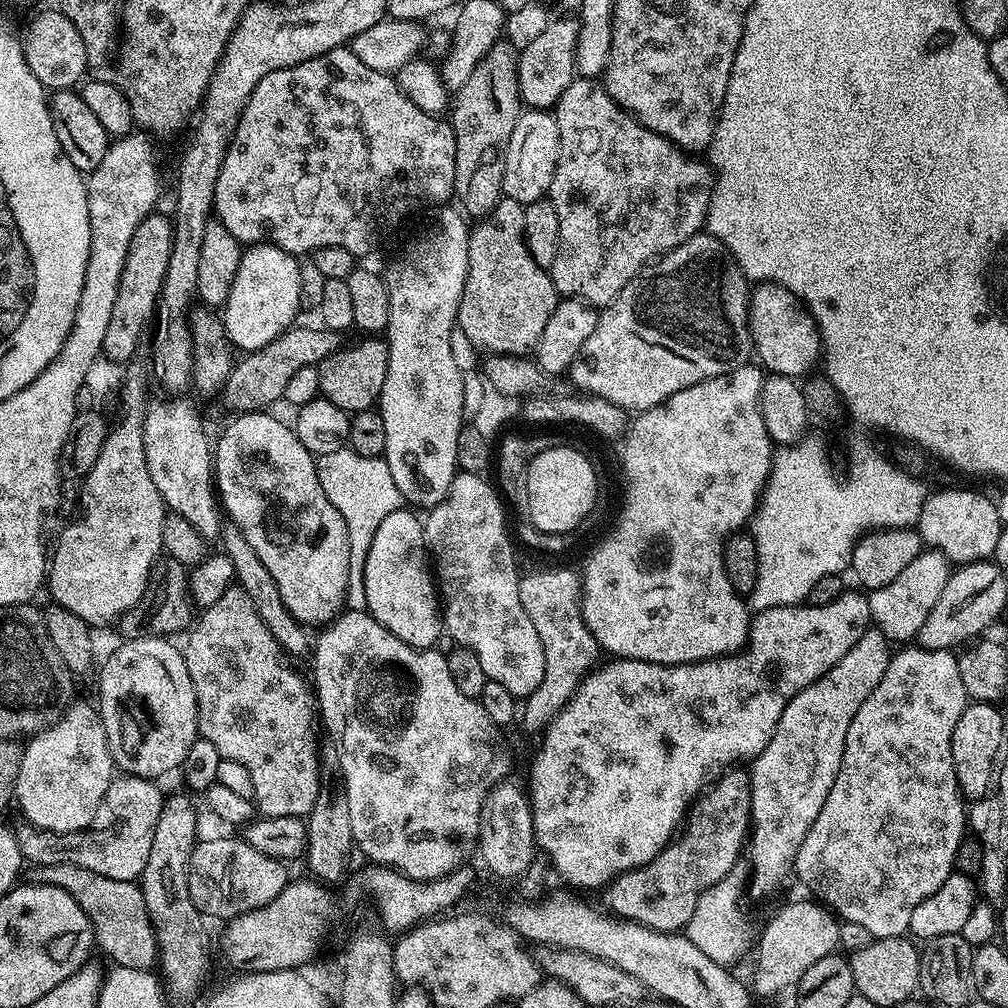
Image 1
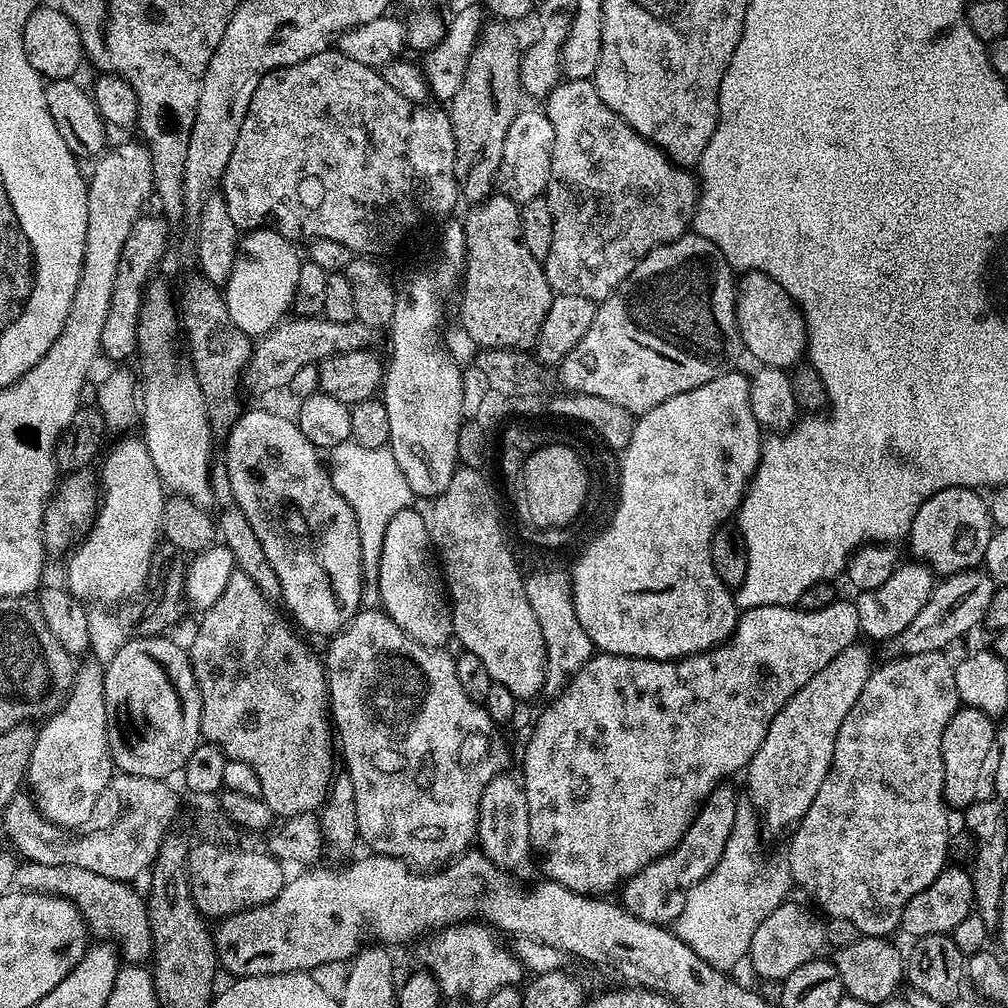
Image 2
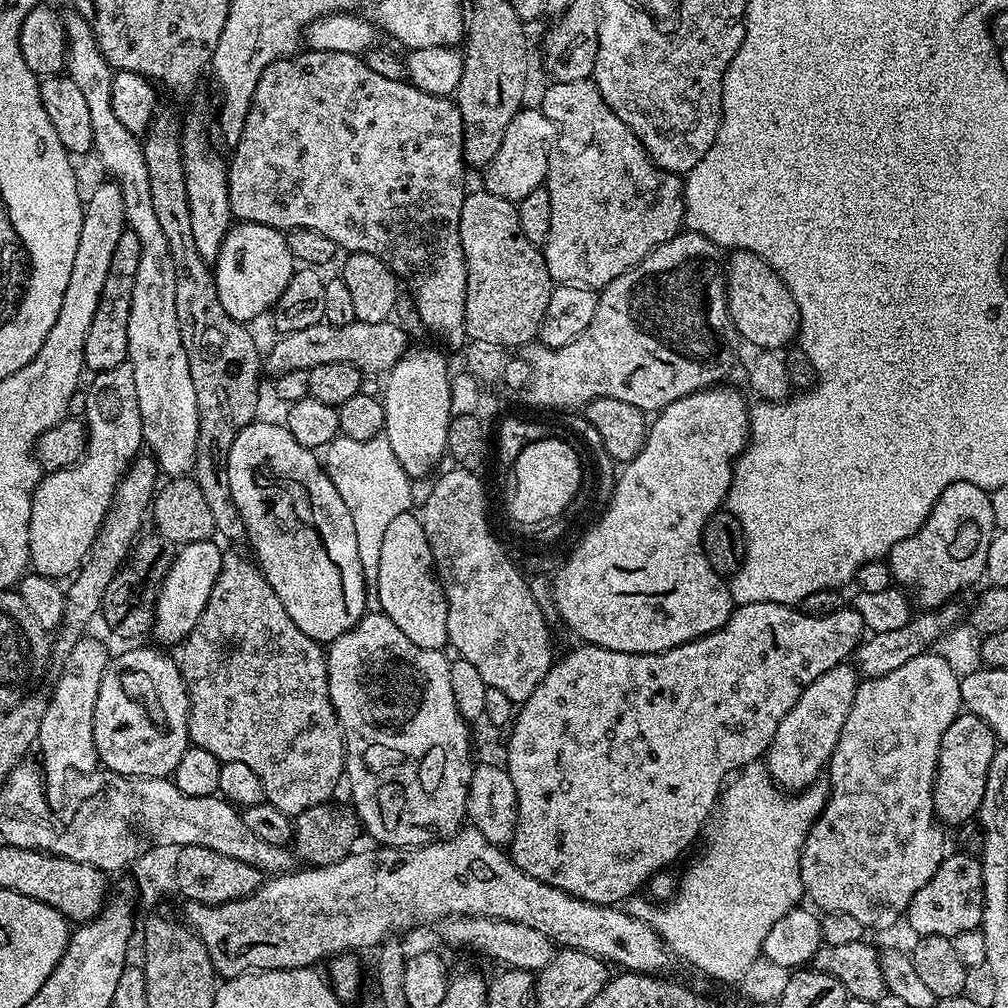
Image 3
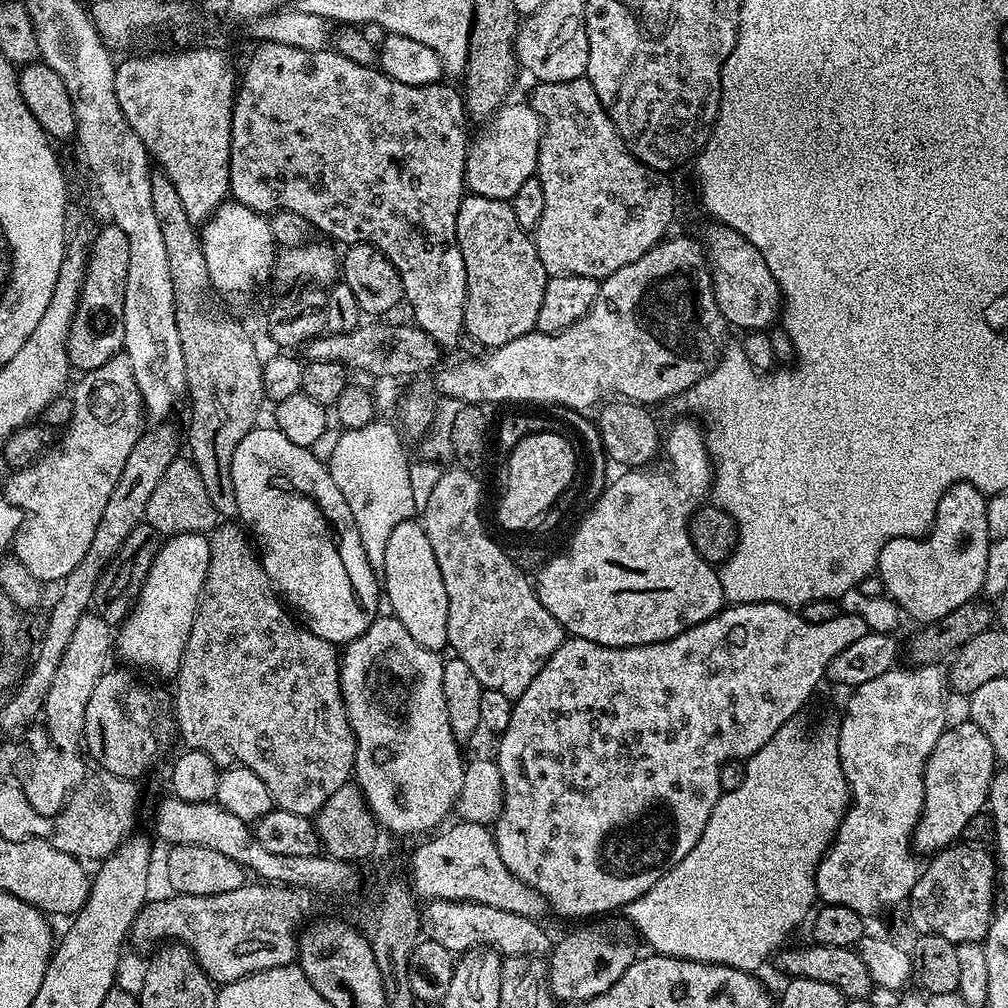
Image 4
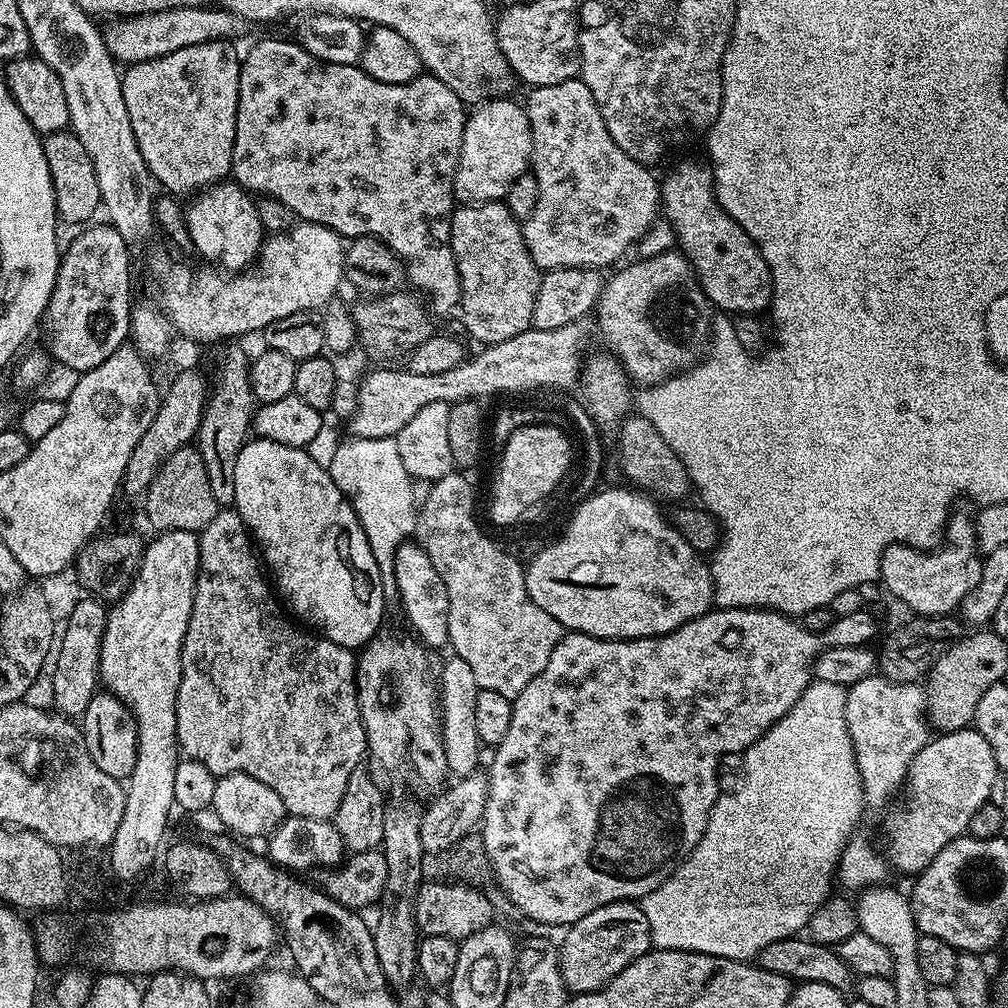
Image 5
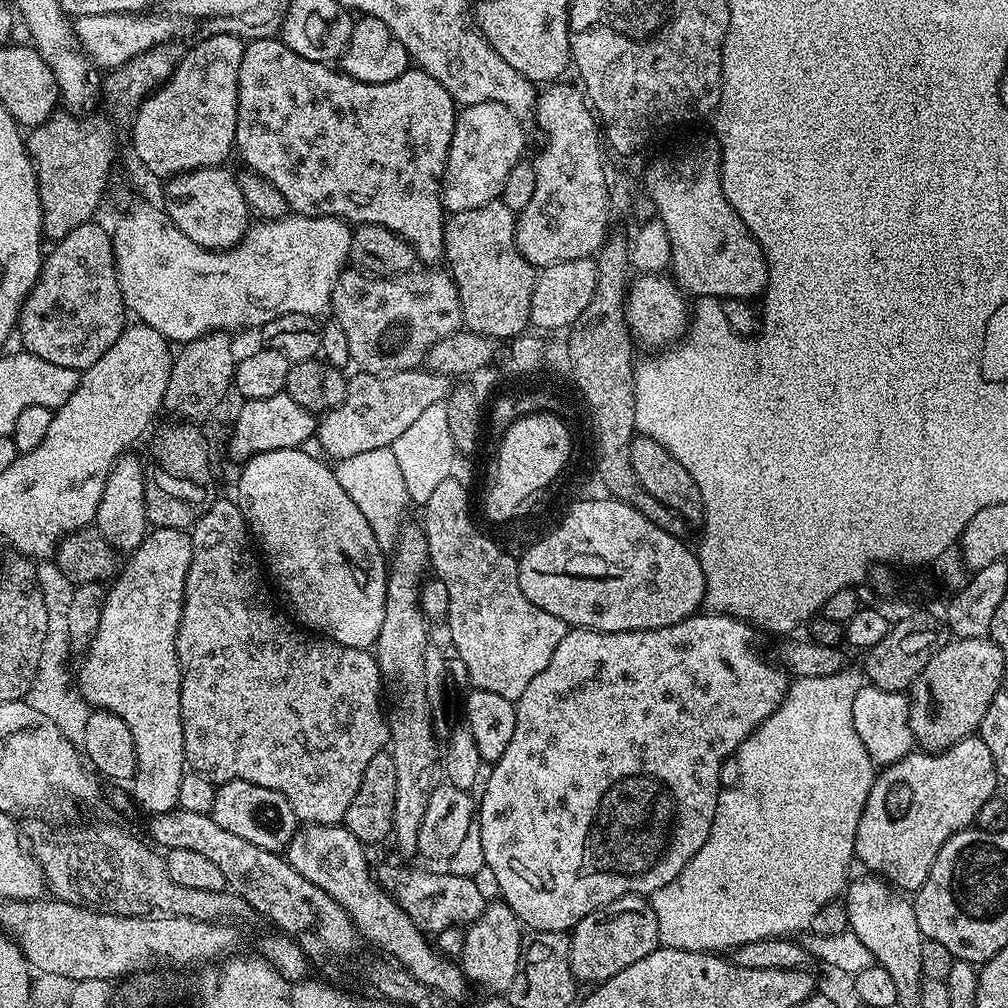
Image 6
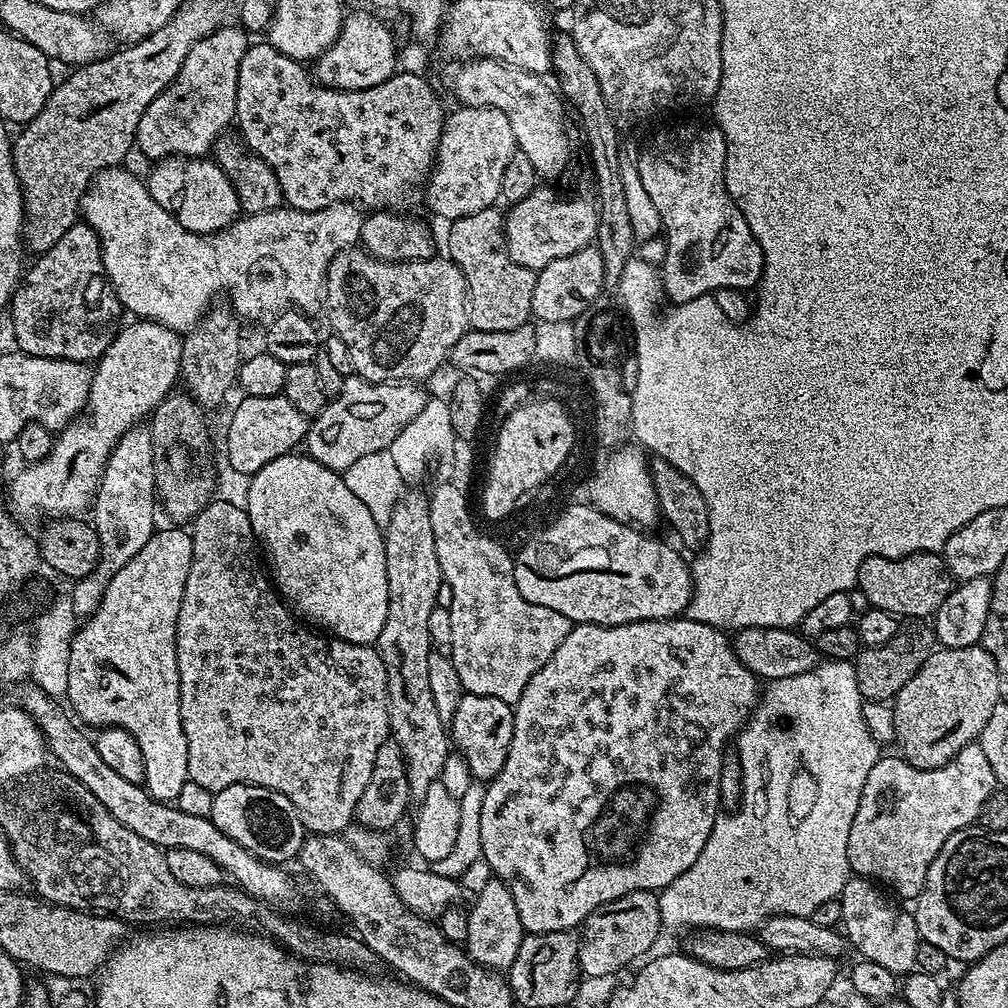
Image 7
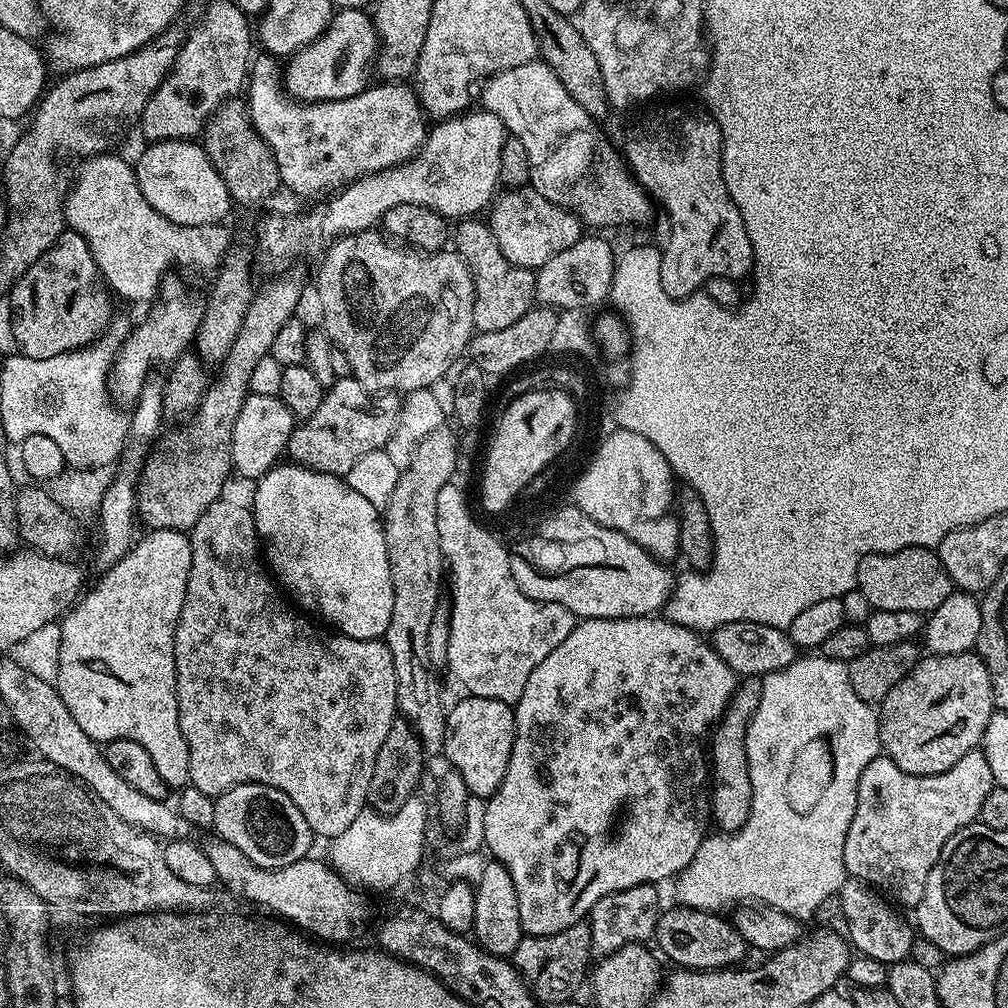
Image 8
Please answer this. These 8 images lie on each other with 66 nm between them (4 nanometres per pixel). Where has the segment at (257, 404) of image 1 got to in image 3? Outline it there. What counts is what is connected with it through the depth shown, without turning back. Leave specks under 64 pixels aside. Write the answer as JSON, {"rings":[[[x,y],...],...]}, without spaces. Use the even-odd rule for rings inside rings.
{"rings":[[[355,319],[346,326],[334,326],[325,322],[306,326],[306,330],[294,330],[283,333],[280,341],[266,352],[266,368],[272,374],[302,370],[307,372],[314,366],[322,366],[330,362],[342,362],[354,366],[361,374],[368,372],[381,372],[387,374],[392,367],[409,351],[408,336],[388,320],[382,322],[362,322]]]}

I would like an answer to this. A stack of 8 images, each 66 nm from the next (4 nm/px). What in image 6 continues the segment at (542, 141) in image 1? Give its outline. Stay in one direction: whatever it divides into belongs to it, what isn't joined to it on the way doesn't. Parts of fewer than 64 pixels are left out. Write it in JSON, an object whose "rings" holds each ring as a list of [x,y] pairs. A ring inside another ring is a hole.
{"rings":[[[478,102],[465,104],[459,109],[454,126],[454,138],[448,155],[448,165],[442,181],[442,195],[445,209],[449,213],[462,210],[474,210],[478,206],[486,206],[499,197],[502,186],[506,186],[506,178],[510,170],[525,155],[524,128],[521,117],[515,116],[502,102]]]}

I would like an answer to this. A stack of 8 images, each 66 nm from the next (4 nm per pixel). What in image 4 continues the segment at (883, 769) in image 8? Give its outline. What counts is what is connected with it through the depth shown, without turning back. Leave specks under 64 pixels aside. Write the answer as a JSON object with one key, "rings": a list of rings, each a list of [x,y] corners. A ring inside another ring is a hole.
{"rings":[[[976,724],[952,727],[945,727],[924,767],[924,809],[912,831],[913,849],[920,854],[935,854],[963,837],[966,822],[985,811],[990,782],[998,768],[994,746]]]}

